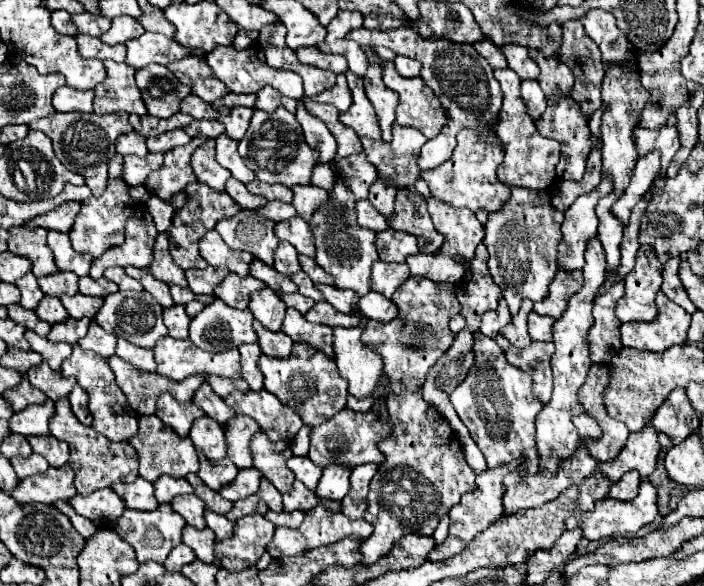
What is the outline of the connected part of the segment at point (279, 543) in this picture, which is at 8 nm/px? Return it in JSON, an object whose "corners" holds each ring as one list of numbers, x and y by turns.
{"corners":[[318,504,316,508,308,510,306,516,304,516,304,522,298,526,298,528,276,528,276,534,272,538,272,542,268,544,266,552,276,558,276,556,300,556,308,550,314,550,318,546,328,546,332,542,338,542,346,536,358,536,360,540,368,538,372,534,372,526,364,520,364,518,358,518,358,520,350,520,348,516,340,512,332,512,328,510,324,504]]}

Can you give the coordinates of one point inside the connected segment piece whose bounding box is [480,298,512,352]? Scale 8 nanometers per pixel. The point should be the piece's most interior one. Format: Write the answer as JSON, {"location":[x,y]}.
{"location":[492,322]}

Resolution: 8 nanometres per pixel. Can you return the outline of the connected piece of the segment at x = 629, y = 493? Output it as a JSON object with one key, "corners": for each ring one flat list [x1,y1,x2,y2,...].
{"corners":[[626,472,616,484,610,486,608,496,616,498,616,500,632,500,638,494,638,486,640,486,640,474,638,472]]}

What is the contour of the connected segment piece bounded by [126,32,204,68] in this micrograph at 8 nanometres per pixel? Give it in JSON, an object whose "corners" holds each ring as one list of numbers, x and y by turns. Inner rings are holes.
{"corners":[[144,32,136,40,128,40,126,48,128,48,126,64,130,64,132,68,144,68,152,62,166,66,166,64,186,58,186,56,204,58,204,52,200,52,200,48,198,50,180,48,180,44,176,44,176,40,160,36,160,34,152,34,152,32]]}

